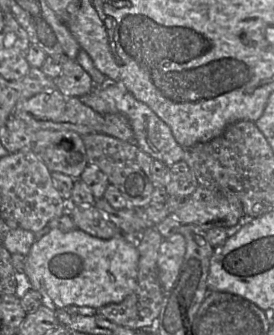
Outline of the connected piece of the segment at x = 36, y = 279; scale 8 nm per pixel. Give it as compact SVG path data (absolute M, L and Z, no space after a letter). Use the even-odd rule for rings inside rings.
M55 228L34 242L27 256L24 274L28 277L30 287L49 298L59 309L68 306L89 306L98 309L112 303L120 303L133 292L138 277L140 256L137 243L132 240L137 241L137 236L120 234L104 240L78 228L68 232Z

